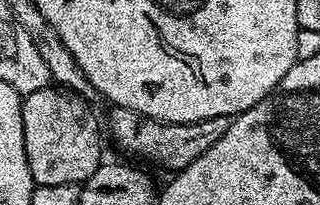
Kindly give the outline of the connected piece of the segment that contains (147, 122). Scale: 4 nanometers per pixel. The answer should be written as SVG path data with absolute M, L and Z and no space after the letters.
M122 106L110 109L109 114L109 132L107 134L113 137L113 142L125 154L134 154L137 158L146 158L149 162L158 162L163 169L168 172L176 172L187 168L187 164L195 164L195 160L199 160L199 156L203 156L203 152L207 152L207 148L211 148L211 144L215 144L215 140L219 140L219 136L223 136L223 132L227 132L230 119L223 116L215 116L211 120L199 120L191 124L171 124L170 122L156 122L150 118L145 118L141 114L137 114L134 110L128 110Z

